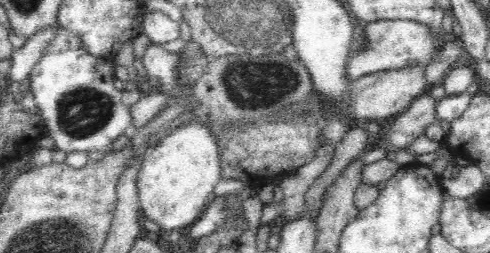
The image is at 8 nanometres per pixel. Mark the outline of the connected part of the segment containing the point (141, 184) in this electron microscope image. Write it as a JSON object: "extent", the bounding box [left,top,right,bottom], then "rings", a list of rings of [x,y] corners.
{"extent":[135,119,222,232],"rings":[[[190,119],[189,123],[184,123],[164,135],[143,159],[142,166],[138,170],[138,178],[135,179],[139,208],[144,212],[143,216],[148,216],[148,219],[154,220],[160,228],[168,232],[188,226],[206,208],[206,203],[210,200],[213,188],[220,180],[221,174],[222,159],[220,159],[217,138],[202,121]]]}

